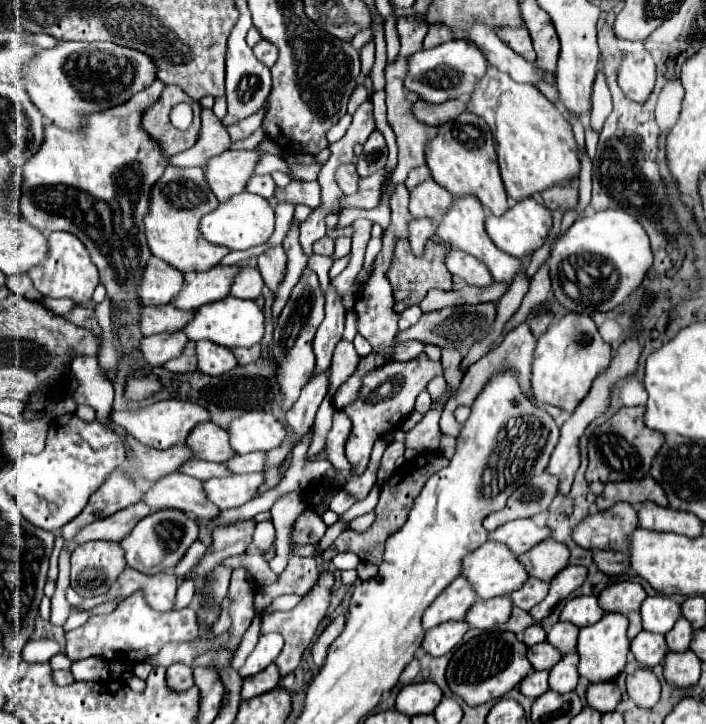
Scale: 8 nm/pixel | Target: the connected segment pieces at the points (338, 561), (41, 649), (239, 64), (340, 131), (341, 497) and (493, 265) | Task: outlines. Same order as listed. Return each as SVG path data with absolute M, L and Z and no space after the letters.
M338 553L334 559L332 559L332 565L336 569L354 569L356 565L360 563L360 557L356 557L356 553Z
M32 639L24 647L24 659L30 663L48 661L60 653L60 645L54 639Z
M234 25L232 33L228 37L228 53L226 53L226 99L228 99L228 113L224 117L224 125L236 123L236 121L252 115L254 111L258 111L262 107L262 103L270 95L270 87L272 87L270 67L264 67L264 63L260 63L256 59L256 55L252 53L252 47L248 47L248 43L244 41L248 29L250 27Z
M346 113L346 115L344 115L328 133L326 133L328 141L330 141L330 143L336 143L340 137L344 137L348 127L350 127L350 121L352 121L352 115Z
M338 491L338 495L332 497L332 503L330 503L330 509L336 513L336 515L344 515L350 507L354 505L354 499L346 493L346 491Z
M460 195L460 197L454 197L452 201L452 207L444 213L438 229L436 229L436 235L450 247L458 247L470 255L474 255L476 259L480 259L482 263L486 263L486 267L490 269L494 281L500 281L500 283L512 283L516 271L520 269L520 261L504 251L500 251L488 237L486 229L484 229L484 207L482 203L474 197L474 195Z

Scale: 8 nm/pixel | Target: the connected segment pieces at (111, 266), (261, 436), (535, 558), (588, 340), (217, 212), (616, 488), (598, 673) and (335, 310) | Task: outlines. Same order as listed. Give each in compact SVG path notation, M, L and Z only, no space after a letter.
M156 79L128 103L94 113L76 131L64 131L44 123L42 147L24 165L14 167L14 177L16 173L22 175L20 199L2 207L8 213L24 217L42 231L60 229L82 239L90 251L92 263L100 271L100 283L112 299L112 323L126 353L136 349L142 337L138 329L142 305L136 289L150 257L142 217L148 211L150 189L168 165L158 145L140 129L140 115L160 97L162 89L164 83Z
M246 411L244 415L232 419L226 429L234 453L270 451L278 447L286 437L286 427L264 411Z
M544 539L536 543L536 547L520 555L520 563L524 563L530 577L550 581L558 571L562 571L568 565L568 557L570 553L566 545L554 539Z
M566 313L538 337L532 359L532 379L530 379L532 395L536 401L572 413L590 391L590 385L598 375L598 371L608 367L610 361L612 361L610 345L602 341L594 321L588 315Z
M242 191L234 197L230 197L226 203L220 203L212 213L204 215L200 219L200 235L214 245L222 245L228 249L250 249L256 245L262 245L270 239L274 231L274 209L268 203L268 199Z
M644 477L640 481L606 483L604 491L596 497L596 507L604 511L618 501L626 501L630 505L640 505L642 501L654 501L656 505L664 505L664 507L668 505L662 487L652 477Z
M606 613L598 623L580 629L580 637L578 637L578 655L580 655L578 673L582 677L586 677L590 683L616 679L624 671L626 655L630 651L630 639L626 635L626 629L628 629L628 619L620 613Z
M332 285L326 291L326 317L320 323L316 337L314 337L314 355L316 355L316 369L314 373L326 373L332 361L332 353L336 343L342 339L344 331L344 307Z

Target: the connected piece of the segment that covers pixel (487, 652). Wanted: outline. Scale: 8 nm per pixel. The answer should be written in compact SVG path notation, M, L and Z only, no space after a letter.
M484 631L482 635L466 641L454 651L446 671L446 679L450 689L468 705L482 705L490 699L500 699L502 695L506 695L530 673L530 669L532 665L526 657L526 645L522 647L514 633Z

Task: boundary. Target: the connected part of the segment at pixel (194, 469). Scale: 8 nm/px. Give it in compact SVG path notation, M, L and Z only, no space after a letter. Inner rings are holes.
M188 459L178 471L186 473L190 477L196 477L200 481L210 479L210 477L230 475L230 471L224 467L224 463L210 463L210 461L200 461L200 459Z

